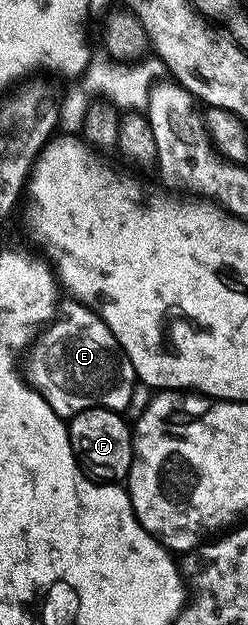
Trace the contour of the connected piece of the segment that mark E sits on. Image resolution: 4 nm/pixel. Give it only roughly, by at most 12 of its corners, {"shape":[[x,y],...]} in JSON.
{"shape":[[60,304],[28,348],[29,386],[62,417],[124,412],[139,387],[111,329]]}

